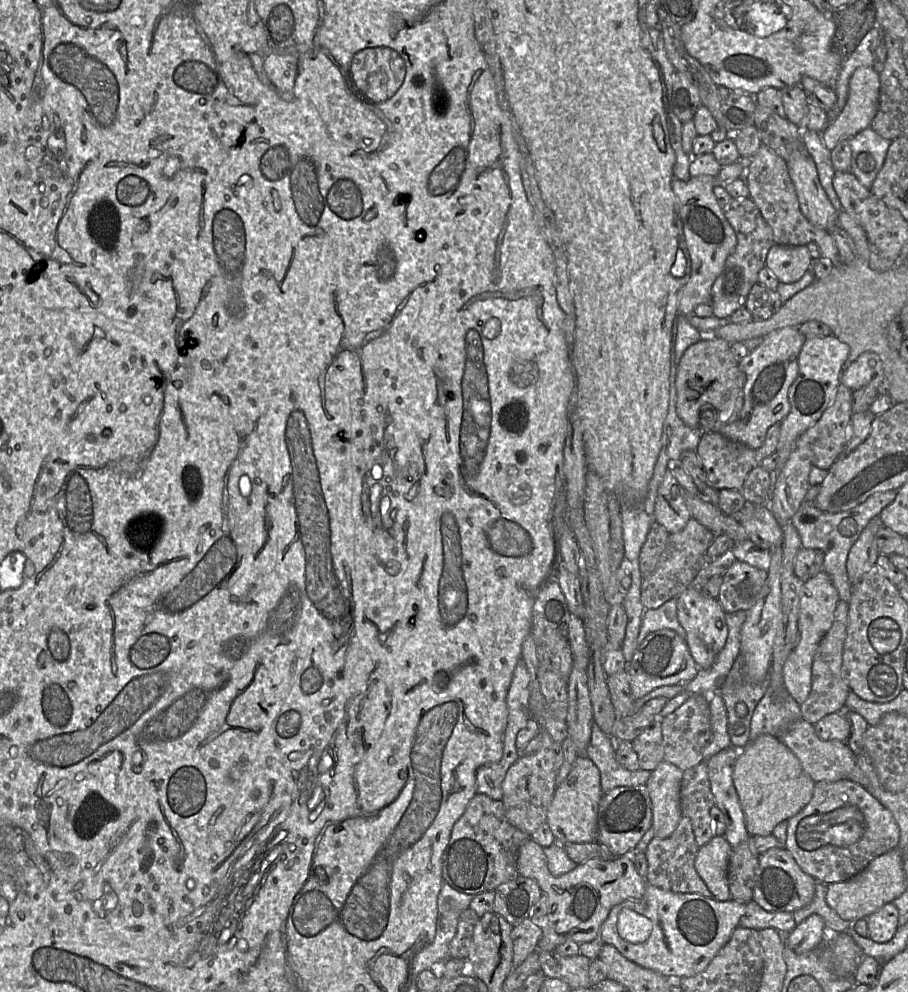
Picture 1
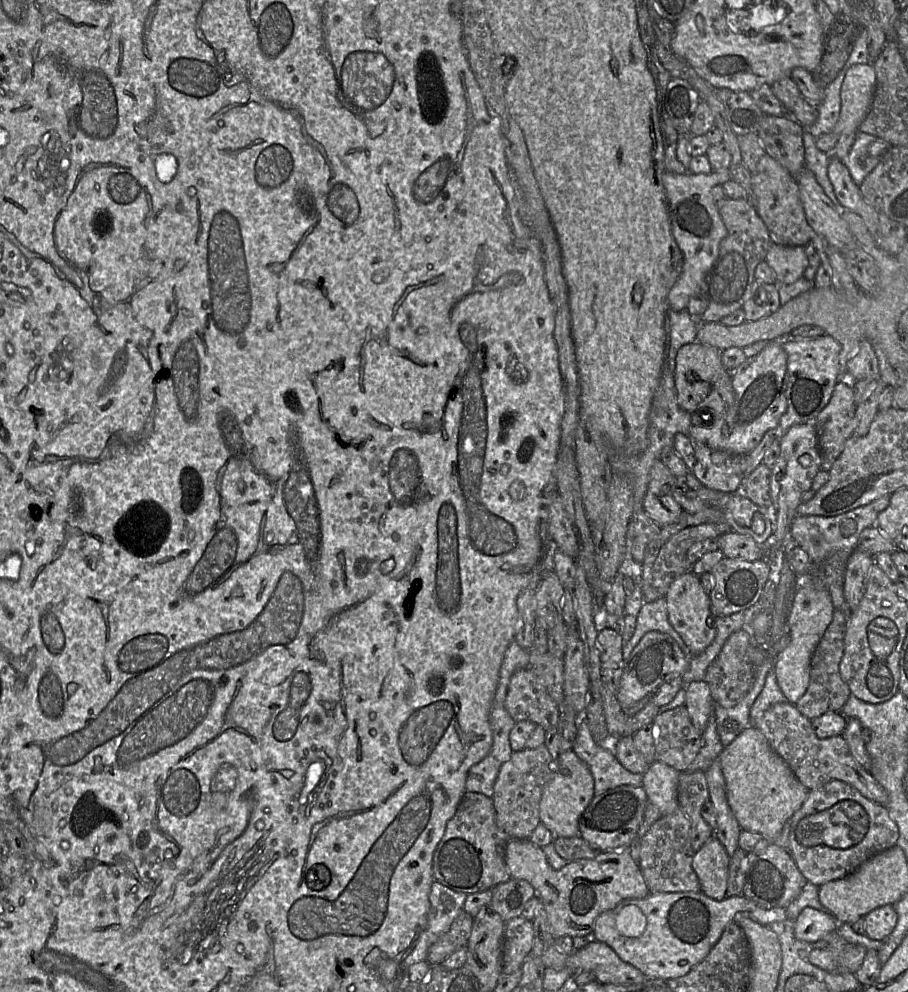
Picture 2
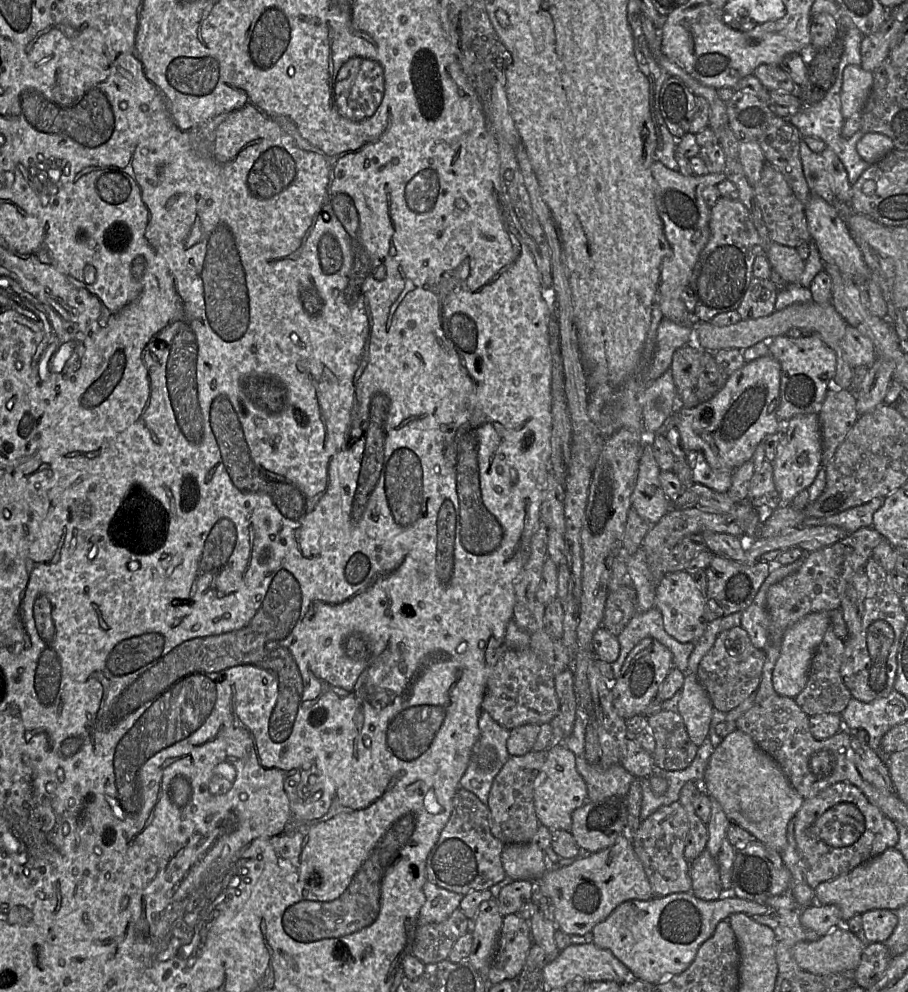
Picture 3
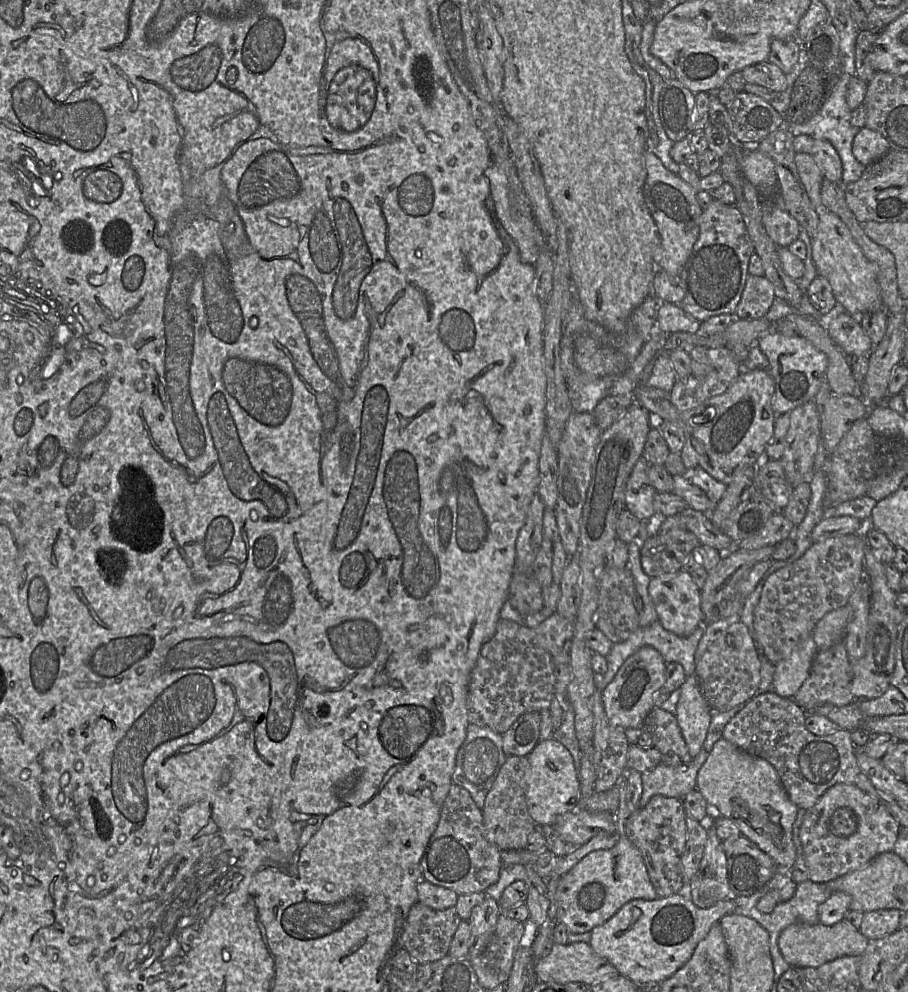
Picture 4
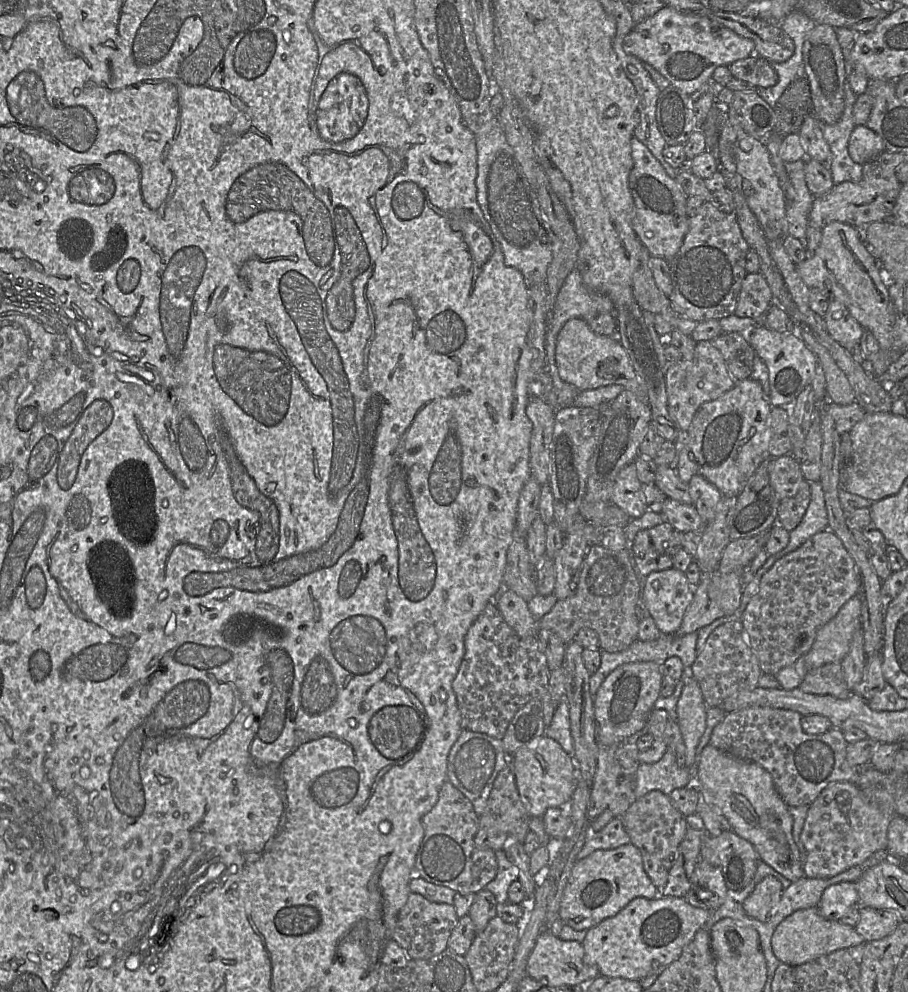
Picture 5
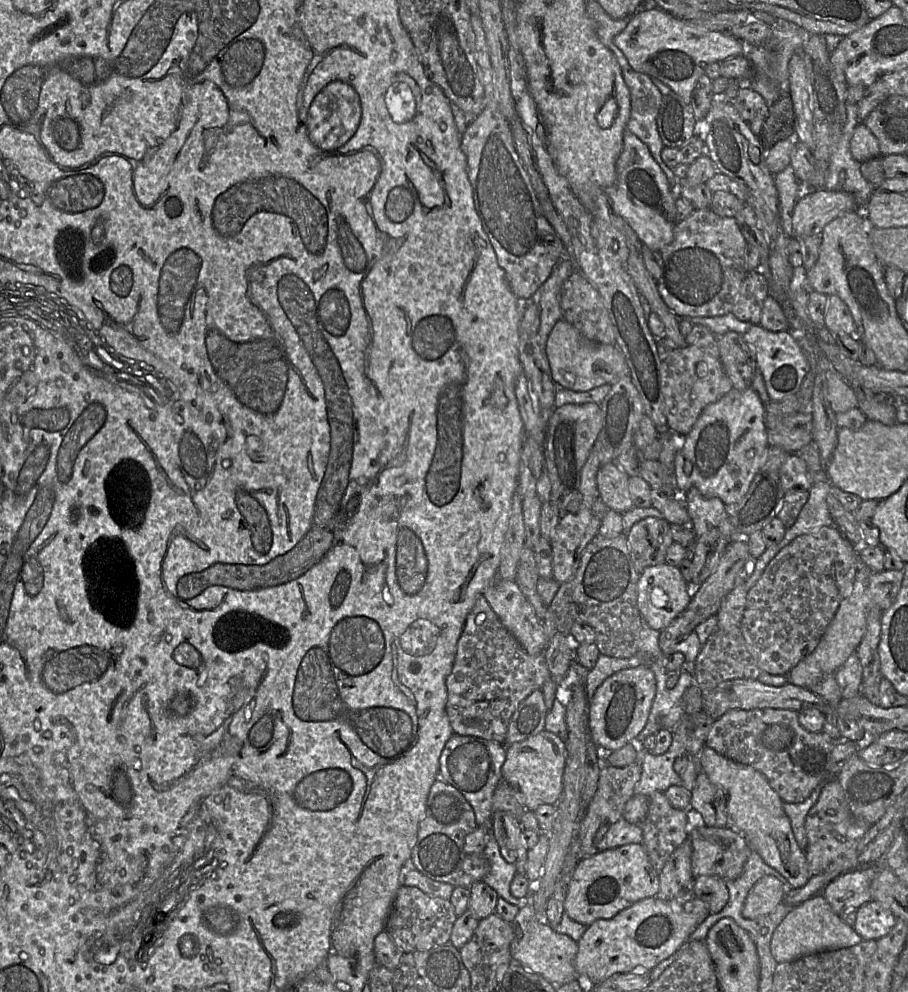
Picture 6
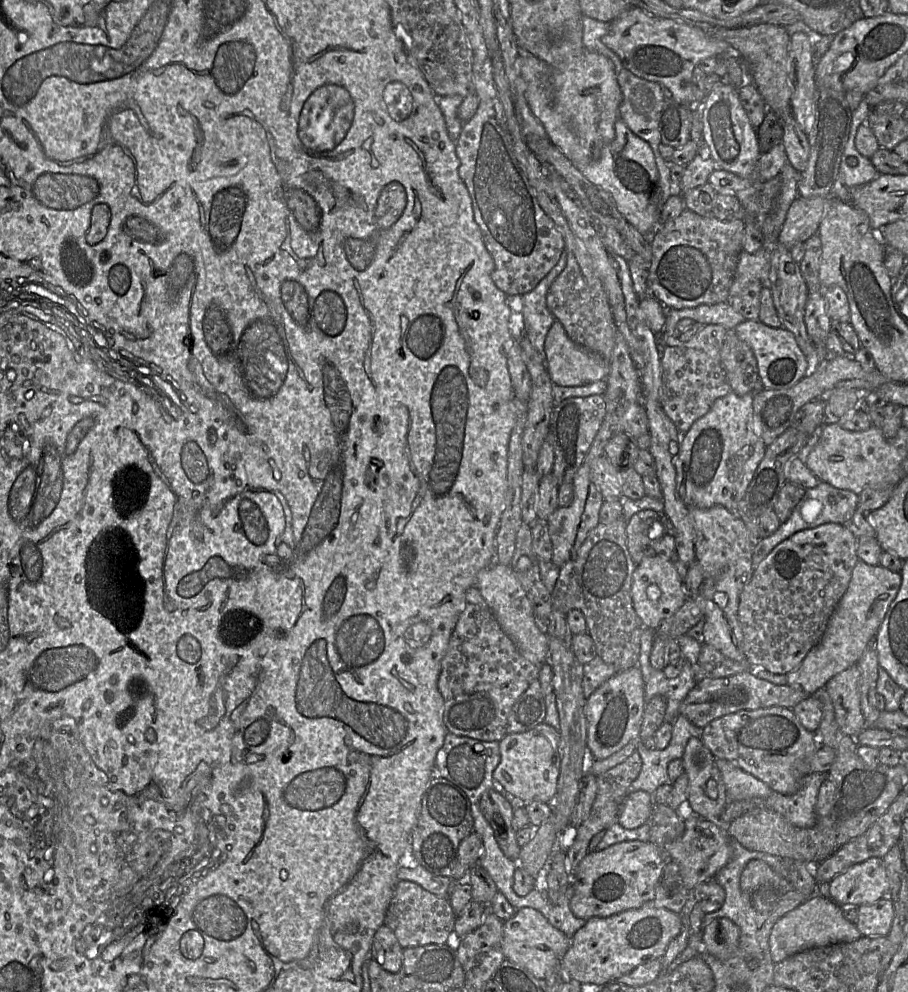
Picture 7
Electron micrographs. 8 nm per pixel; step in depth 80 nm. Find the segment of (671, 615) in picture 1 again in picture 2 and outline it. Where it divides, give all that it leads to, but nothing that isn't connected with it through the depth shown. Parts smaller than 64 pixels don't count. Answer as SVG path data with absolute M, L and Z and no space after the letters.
M664 597L652 602L643 603L636 619L635 630L631 638L623 643L622 659L627 659L640 639L650 631L659 631L671 636L678 644L684 655L689 659L691 653L679 633L668 620L667 603Z

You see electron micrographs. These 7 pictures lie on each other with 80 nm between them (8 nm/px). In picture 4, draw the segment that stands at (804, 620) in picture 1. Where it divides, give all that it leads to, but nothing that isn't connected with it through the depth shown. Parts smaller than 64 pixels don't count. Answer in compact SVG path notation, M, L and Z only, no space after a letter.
M810 635L787 658L779 661L773 673L773 691L781 697L793 698L809 676L817 651Z

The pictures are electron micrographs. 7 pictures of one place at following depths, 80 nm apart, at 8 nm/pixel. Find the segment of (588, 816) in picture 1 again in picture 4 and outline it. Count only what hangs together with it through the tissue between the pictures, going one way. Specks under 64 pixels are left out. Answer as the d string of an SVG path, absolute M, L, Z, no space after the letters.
M555 738L540 740L535 746L535 748L528 754L527 757L529 762L529 768L527 769L525 774L526 803L527 803L528 812L536 824L536 829L537 826L541 826L541 825L552 825L554 827L556 819L559 815L564 814L568 811L572 811L574 809L583 809L577 807L580 801L580 782L579 782L577 770L574 765L574 759L571 753L569 752L569 750L562 743L560 743Z

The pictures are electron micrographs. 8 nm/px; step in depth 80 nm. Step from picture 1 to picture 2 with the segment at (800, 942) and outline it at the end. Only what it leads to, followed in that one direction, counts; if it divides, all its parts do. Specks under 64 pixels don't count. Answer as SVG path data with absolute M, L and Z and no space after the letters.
M805 907L795 920L794 936L801 941L816 942L836 932L838 924L830 912Z

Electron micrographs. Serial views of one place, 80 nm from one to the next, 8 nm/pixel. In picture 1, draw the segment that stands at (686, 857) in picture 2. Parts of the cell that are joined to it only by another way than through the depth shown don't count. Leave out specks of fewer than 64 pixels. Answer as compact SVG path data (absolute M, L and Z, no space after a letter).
M683 815L676 829L669 837L653 837L649 842L645 851L648 862L646 882L669 892L699 893L716 900L695 869L694 863L699 849L691 821L687 816Z

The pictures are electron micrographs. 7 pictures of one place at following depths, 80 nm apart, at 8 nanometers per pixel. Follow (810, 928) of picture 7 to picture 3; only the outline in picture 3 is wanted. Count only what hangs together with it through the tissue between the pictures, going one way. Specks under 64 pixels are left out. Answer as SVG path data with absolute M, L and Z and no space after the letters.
M839 924L816 941L796 943L791 954L801 970L826 975L854 971L866 944L845 924Z

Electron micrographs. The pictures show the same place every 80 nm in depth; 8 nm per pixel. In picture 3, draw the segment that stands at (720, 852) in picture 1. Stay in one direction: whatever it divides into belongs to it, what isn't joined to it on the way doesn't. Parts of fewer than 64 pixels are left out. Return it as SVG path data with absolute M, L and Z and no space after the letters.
M707 849L690 863L690 877L690 892L699 899L712 901L725 894L721 886L718 863Z

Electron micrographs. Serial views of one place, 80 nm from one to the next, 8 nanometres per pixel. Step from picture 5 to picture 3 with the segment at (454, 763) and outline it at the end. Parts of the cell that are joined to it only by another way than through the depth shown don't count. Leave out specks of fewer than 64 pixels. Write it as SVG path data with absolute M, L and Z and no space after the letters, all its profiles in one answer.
M485 711L480 712L478 727L480 731L479 738L473 745L468 767L460 780L460 787L471 791L484 804L487 804L493 781L510 757L507 750L510 730L494 721Z

